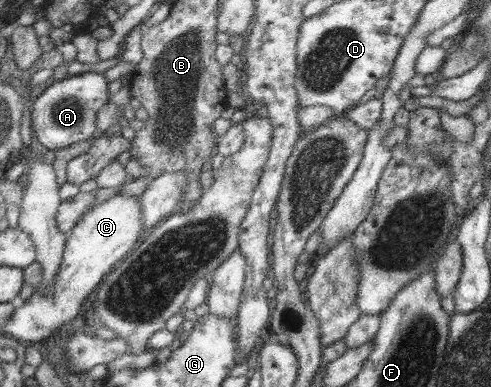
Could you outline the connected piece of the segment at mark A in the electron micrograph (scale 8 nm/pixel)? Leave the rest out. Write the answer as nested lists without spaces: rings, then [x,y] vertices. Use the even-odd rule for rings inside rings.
[[[83,72],[63,80],[53,81],[37,98],[33,99],[31,126],[37,142],[49,151],[71,146],[74,142],[92,139],[96,113],[108,102],[108,83],[102,74]]]

